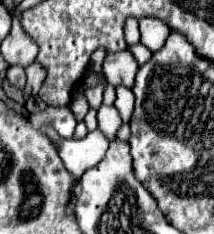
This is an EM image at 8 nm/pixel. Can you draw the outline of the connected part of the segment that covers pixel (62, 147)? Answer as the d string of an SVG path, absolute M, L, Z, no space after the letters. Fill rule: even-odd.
M44 125L42 131L56 143L58 155L64 159L64 167L74 173L74 177L80 177L94 163L100 163L108 151L108 141L100 129L88 133L80 141L68 141L60 137L52 125Z

